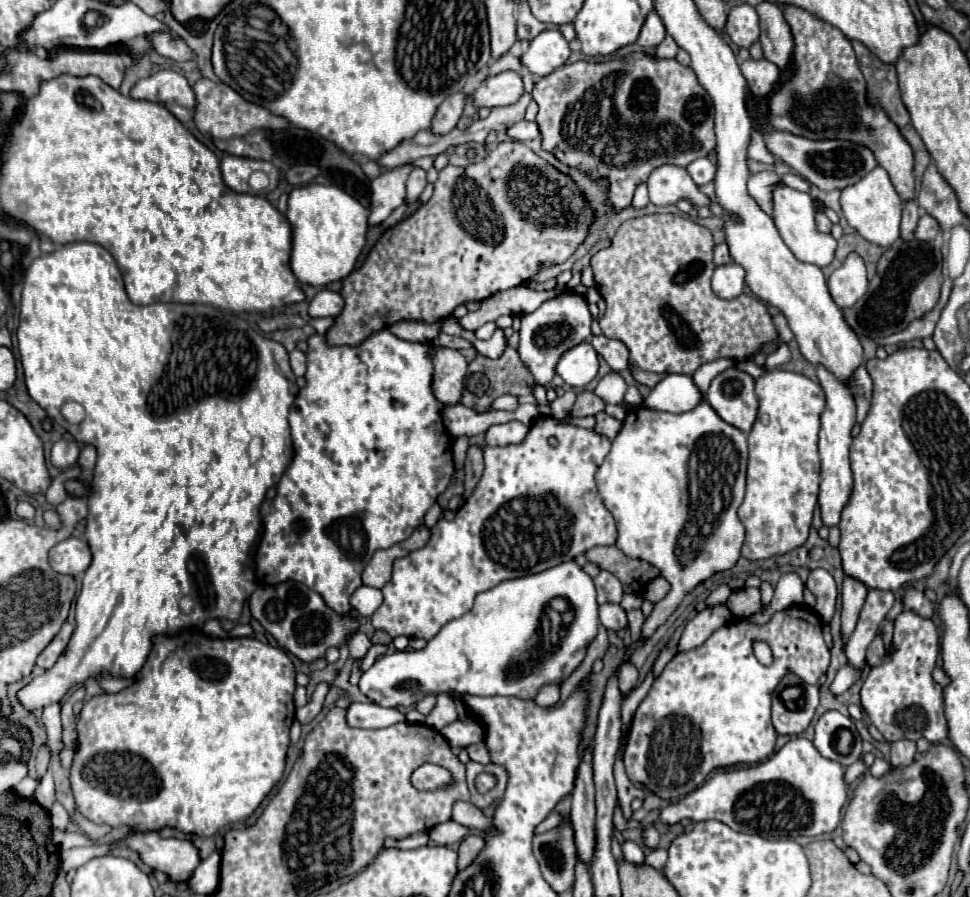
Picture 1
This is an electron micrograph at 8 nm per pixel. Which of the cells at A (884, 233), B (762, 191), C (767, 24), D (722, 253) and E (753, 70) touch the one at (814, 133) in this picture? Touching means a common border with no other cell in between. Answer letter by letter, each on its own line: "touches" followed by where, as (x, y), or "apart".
A: touches (891, 182)
B: apart
C: touches (790, 31)
D: apart
E: touches (774, 90)

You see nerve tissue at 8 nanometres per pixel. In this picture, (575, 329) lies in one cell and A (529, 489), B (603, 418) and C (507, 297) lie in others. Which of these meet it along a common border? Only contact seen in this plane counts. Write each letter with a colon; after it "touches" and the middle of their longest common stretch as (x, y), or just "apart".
A: apart
B: apart
C: touches (539, 305)

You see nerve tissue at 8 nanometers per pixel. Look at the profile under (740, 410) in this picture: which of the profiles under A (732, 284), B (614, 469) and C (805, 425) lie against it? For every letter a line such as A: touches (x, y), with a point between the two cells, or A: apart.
A: apart
B: touches (723, 419)
C: touches (757, 406)

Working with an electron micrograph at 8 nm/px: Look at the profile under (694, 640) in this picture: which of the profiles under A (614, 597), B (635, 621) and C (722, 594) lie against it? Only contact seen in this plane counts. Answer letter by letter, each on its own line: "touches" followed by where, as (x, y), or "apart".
A: apart
B: apart
C: touches (716, 605)

